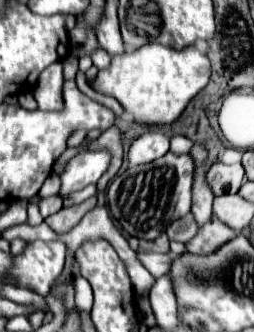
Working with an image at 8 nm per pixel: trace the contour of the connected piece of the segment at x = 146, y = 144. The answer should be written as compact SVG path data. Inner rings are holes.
M148 131L144 135L140 135L128 151L128 163L130 165L142 165L142 163L150 163L162 155L168 153L170 147L170 139L160 133L160 131Z

